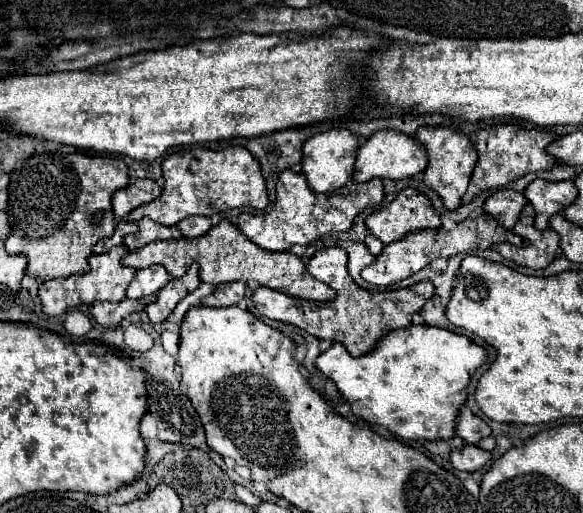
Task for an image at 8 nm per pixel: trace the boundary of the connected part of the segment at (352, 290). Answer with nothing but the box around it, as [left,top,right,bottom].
[254,247,434,357]

